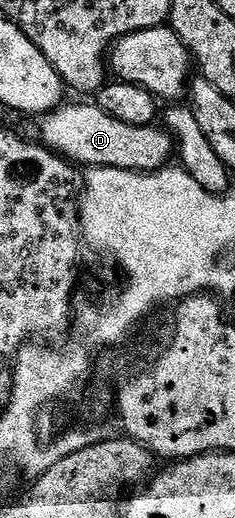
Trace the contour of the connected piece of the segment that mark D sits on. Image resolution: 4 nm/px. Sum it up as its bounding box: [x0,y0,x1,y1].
[37,103,176,172]

